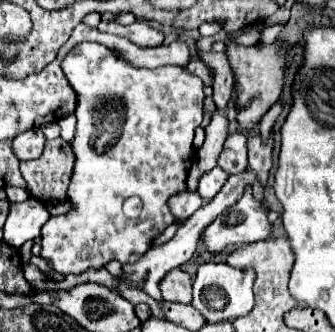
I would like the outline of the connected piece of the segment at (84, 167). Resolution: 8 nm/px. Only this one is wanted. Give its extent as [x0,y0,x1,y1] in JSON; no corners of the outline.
[40,42,204,274]

